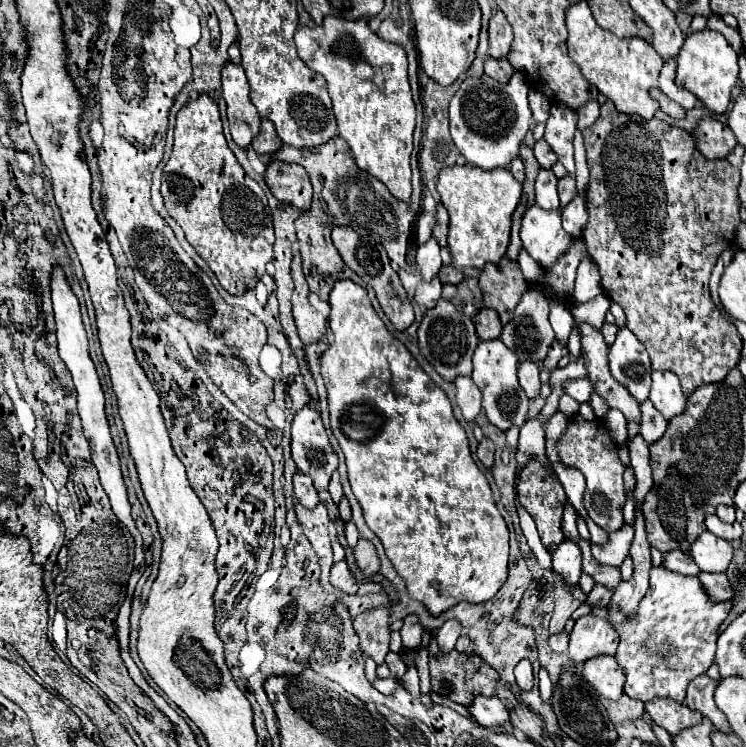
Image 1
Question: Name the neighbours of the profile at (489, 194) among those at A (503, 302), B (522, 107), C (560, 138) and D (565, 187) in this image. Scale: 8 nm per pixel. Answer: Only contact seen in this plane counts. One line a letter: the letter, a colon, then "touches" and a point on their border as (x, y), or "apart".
A: touches (493, 262)
B: touches (487, 169)
C: apart
D: apart

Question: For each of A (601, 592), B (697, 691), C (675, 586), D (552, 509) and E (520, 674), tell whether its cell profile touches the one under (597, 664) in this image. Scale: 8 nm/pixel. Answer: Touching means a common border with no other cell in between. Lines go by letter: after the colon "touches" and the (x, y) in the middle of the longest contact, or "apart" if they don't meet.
A: apart
B: apart
C: touches (623, 672)
D: apart
E: apart

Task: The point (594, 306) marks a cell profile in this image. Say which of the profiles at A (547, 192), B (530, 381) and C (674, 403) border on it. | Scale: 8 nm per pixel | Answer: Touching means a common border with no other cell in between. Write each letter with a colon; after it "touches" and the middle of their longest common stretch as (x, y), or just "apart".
A: apart
B: apart
C: apart

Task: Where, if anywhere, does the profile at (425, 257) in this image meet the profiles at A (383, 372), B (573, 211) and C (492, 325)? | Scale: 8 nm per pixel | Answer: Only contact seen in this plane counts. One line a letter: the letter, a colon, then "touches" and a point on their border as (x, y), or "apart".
A: apart
B: apart
C: apart

